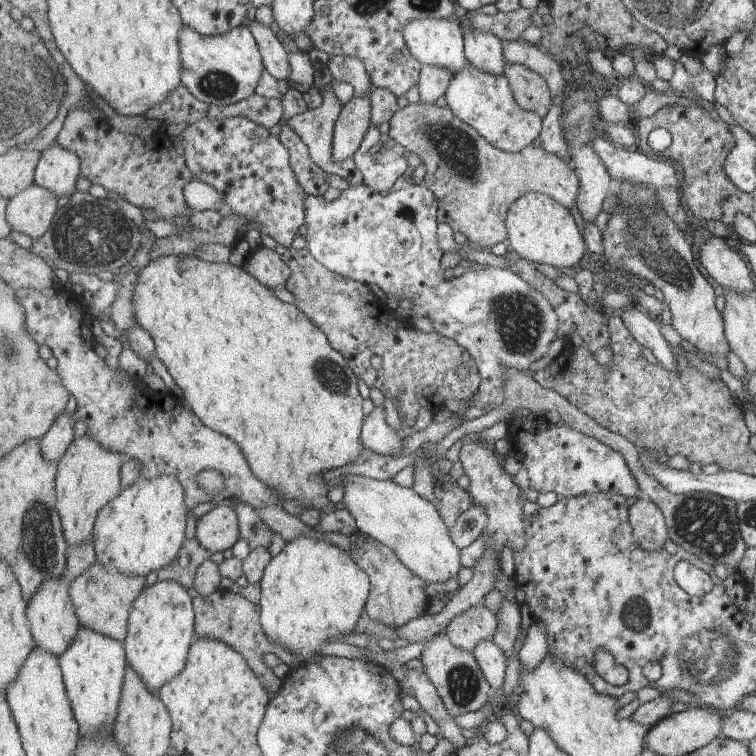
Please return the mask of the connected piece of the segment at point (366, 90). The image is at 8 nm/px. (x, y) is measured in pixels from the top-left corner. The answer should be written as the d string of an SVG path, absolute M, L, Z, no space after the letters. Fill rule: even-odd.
M345 55L329 56L331 62L329 72L340 83L349 83L354 86L356 95L369 95L371 97L372 86L369 81L369 74L358 57Z

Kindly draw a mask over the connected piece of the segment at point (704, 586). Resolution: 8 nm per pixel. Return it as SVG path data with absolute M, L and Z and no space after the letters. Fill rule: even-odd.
M687 561L677 562L672 573L677 586L690 597L704 595L713 586L711 578L704 569L697 568Z

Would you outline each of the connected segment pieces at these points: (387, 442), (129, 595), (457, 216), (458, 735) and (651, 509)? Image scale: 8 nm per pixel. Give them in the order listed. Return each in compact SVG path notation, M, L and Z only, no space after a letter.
M374 407L364 422L361 440L372 454L396 455L403 448L397 430L387 424L385 407Z
M96 561L82 575L75 578L70 586L70 595L76 606L76 613L83 627L92 628L125 642L129 632L129 617L133 605L140 598L145 588L145 577L139 575L124 575L117 569L107 568L102 562Z
M429 101L408 103L398 110L398 114L389 124L390 140L405 146L414 160L421 160L426 167L423 184L432 189L437 197L438 222L450 224L454 231L472 246L477 244L483 249L488 249L497 242L508 241L506 220L509 209L517 199L527 193L538 192L549 195L568 209L578 204L581 186L578 174L567 160L554 155L542 145L533 146L531 143L520 153L508 153L493 146L477 129L461 120L461 117L448 106L437 106Z
M409 668L407 676L400 682L402 690L414 691L414 697L420 703L423 712L427 712L435 720L443 738L449 739L456 746L456 750L459 750L467 744L467 738L463 736L462 728L455 722L436 686L427 676L425 670Z
M647 496L635 500L630 507L630 523L634 528L634 536L637 542L648 551L663 549L662 545L669 538L669 525L665 513Z

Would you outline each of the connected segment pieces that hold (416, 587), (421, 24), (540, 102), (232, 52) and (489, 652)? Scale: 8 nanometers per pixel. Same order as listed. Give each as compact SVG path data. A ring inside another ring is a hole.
M363 541L351 550L357 564L370 576L372 587L365 613L369 618L381 621L385 626L403 626L410 620L427 613L430 597L427 595L427 584L416 572L413 572L392 549L379 541Z
M455 18L415 19L404 26L404 39L419 65L437 65L449 69L453 76L463 70L468 58L465 52L464 23Z
M507 62L504 74L508 77L517 102L528 111L547 116L552 107L552 90L541 73L522 64Z
M185 26L180 32L180 55L182 84L194 97L215 109L240 103L255 95L266 69L260 44L249 26L209 36Z
M493 638L480 640L473 650L485 676L492 684L493 691L503 688L506 683L508 658Z

